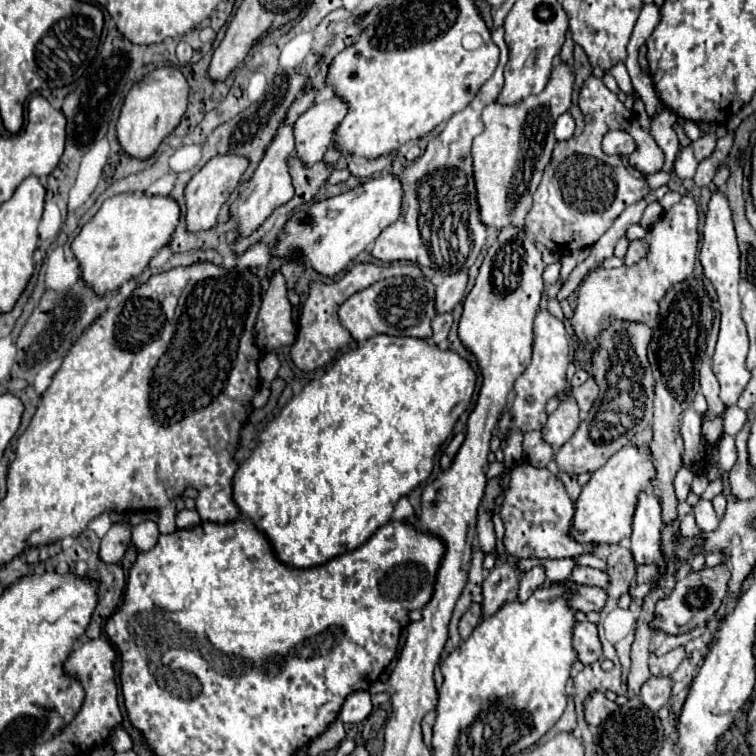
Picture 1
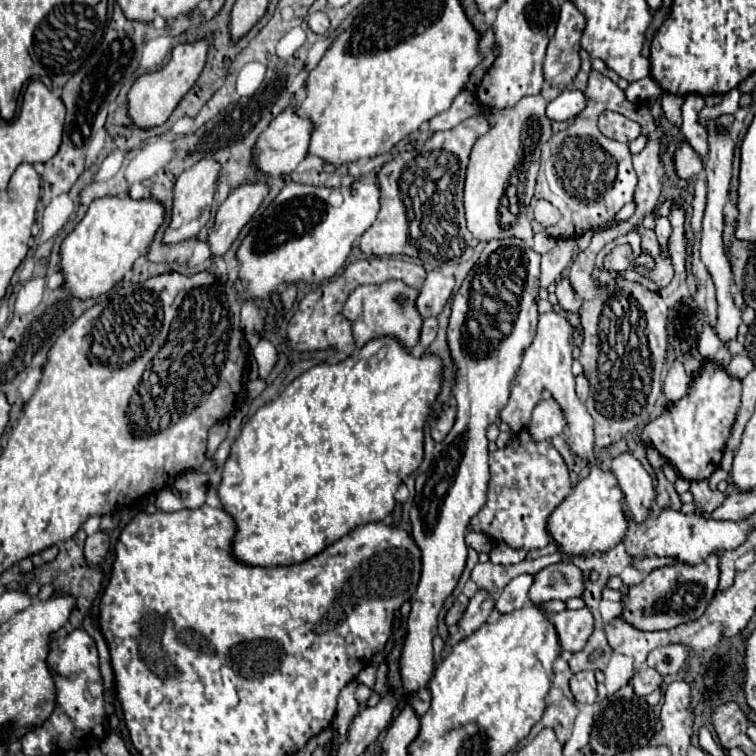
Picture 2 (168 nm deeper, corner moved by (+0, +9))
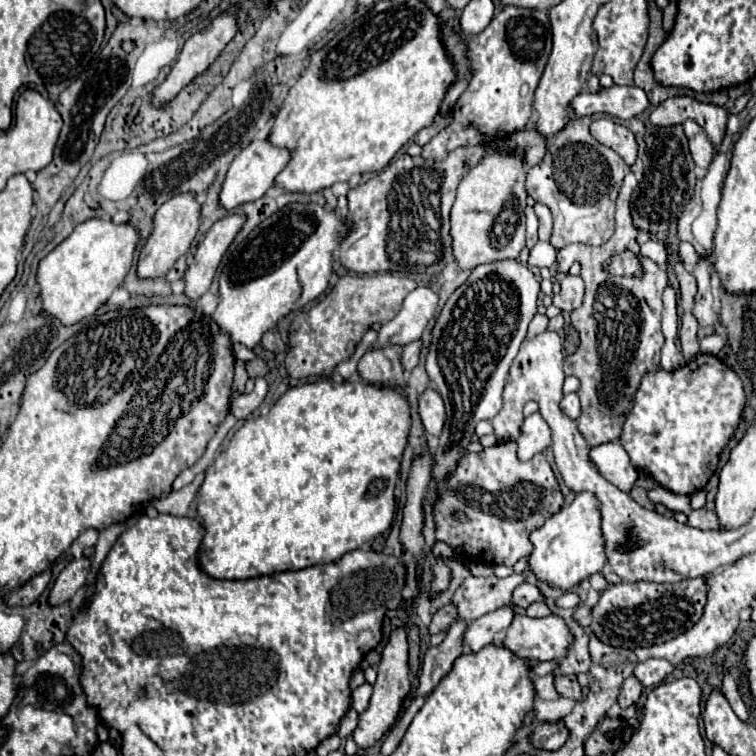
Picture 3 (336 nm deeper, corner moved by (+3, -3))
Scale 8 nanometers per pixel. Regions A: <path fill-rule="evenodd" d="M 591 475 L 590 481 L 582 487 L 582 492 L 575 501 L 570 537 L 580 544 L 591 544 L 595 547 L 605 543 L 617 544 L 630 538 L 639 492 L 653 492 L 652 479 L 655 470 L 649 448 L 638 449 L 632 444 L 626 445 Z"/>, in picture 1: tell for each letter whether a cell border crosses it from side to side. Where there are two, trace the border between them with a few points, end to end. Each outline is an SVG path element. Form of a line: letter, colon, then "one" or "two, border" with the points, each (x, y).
A: one

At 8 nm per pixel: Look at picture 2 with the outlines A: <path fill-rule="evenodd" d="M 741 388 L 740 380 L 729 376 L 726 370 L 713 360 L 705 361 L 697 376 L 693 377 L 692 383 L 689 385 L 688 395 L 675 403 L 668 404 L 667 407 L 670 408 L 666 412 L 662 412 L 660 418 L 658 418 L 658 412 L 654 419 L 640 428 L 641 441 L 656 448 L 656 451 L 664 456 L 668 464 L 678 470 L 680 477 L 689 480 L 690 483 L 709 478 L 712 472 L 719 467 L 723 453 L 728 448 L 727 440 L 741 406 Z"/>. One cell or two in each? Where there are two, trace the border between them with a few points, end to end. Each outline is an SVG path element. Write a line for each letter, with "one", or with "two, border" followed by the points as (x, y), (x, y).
A: one

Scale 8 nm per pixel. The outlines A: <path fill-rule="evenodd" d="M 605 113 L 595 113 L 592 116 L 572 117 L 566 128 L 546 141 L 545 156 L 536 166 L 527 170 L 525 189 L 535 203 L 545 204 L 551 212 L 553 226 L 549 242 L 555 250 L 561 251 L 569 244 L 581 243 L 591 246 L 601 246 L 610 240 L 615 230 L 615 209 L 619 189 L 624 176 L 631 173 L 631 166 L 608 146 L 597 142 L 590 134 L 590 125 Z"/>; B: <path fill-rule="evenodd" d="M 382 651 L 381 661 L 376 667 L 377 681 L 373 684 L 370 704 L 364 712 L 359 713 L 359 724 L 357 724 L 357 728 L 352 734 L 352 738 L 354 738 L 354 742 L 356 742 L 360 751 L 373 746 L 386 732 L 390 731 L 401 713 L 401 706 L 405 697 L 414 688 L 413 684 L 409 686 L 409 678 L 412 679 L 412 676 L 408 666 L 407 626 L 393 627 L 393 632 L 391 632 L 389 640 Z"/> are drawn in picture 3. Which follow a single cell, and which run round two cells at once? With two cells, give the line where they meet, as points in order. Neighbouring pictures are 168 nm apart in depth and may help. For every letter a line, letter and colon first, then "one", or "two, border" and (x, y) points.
A: one
B: one

